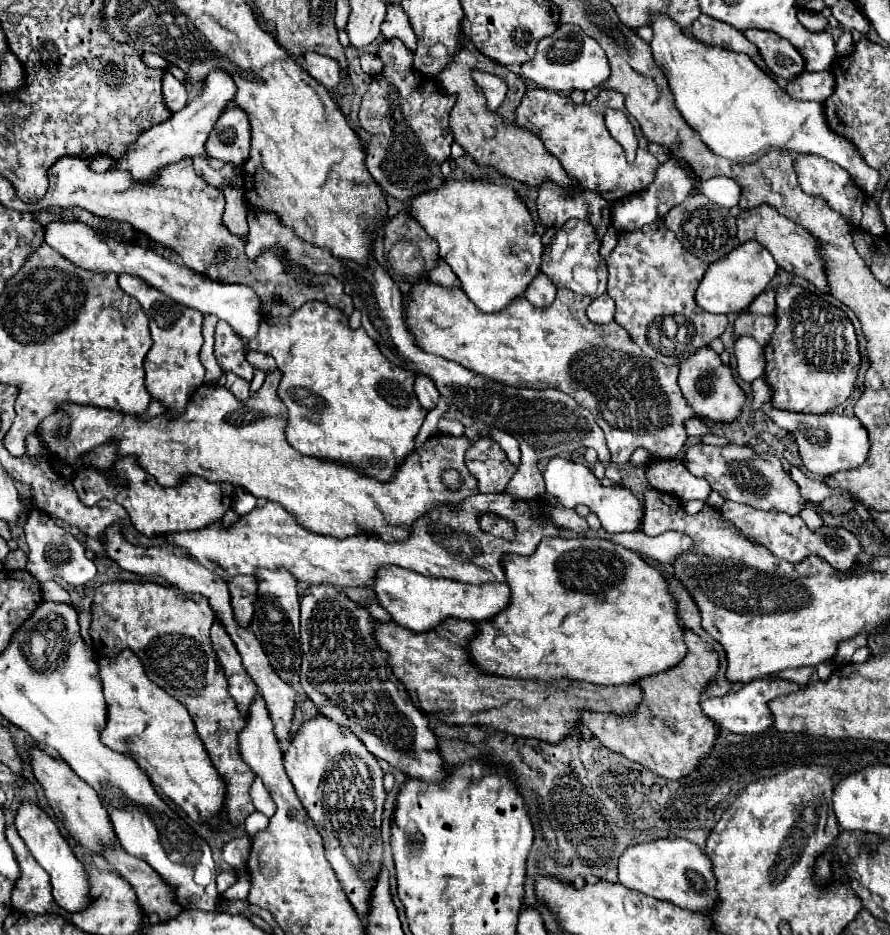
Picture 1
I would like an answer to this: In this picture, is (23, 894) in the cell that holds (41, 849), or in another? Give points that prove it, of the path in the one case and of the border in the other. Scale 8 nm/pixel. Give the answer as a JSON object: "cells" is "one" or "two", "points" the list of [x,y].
{"cells":"two","points":[[11,823],[18,829],[18,834],[26,843],[36,862],[50,875],[52,896],[63,912]]}

